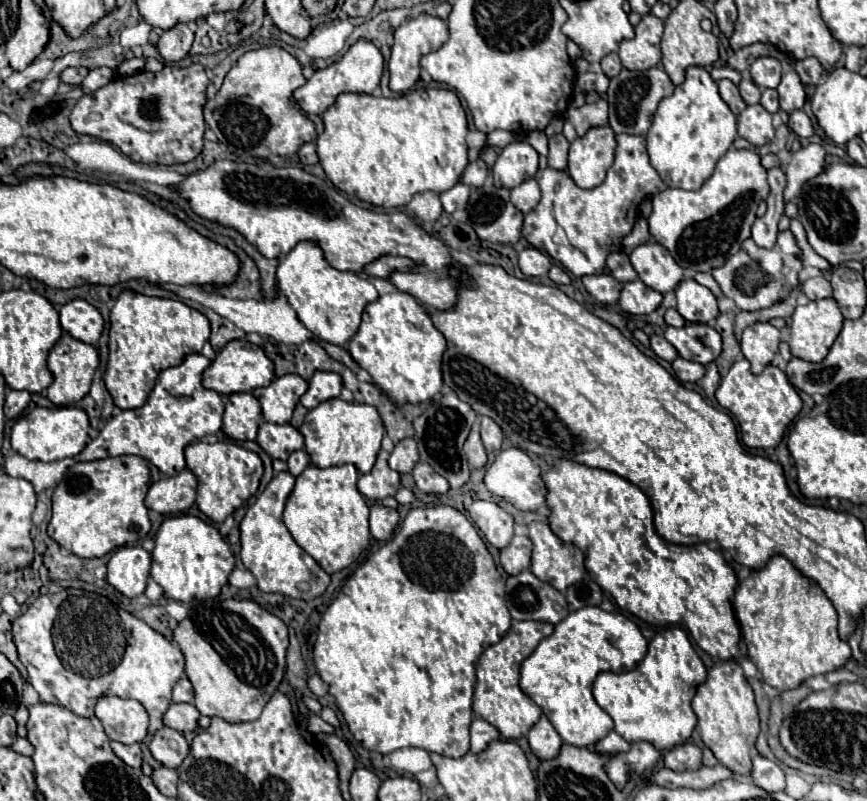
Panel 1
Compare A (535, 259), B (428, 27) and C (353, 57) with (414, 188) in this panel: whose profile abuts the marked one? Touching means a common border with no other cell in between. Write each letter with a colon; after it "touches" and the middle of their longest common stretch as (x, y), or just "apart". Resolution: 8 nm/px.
A: apart
B: touches (408, 90)
C: touches (343, 93)

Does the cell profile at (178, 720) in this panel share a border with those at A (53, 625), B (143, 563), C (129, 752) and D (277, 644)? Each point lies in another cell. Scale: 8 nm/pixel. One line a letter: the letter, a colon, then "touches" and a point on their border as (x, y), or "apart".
A: touches (164, 713)
B: apart
C: apart
D: touches (196, 708)

